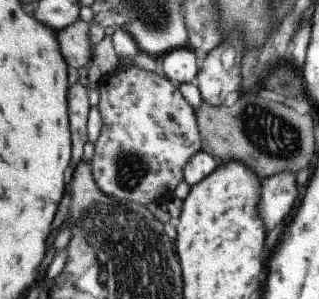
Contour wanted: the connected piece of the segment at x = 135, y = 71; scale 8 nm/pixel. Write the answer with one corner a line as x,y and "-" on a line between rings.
135,66
129,69
120,68
114,74
104,76
97,91
99,97
96,106
101,115
101,130
90,158
91,175
97,189
107,197
143,206
171,199
173,189
183,180
183,165
193,153
201,150
194,109
183,99
174,84
160,72
153,73

